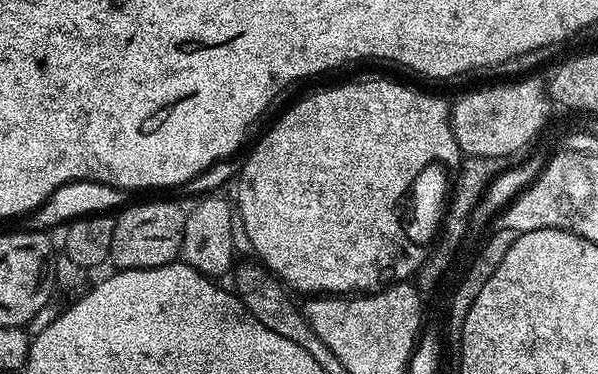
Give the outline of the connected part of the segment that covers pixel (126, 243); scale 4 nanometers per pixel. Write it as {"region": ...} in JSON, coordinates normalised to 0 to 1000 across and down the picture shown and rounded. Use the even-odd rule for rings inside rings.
{"region":[[[259,535],[254,545],[226,545],[221,556],[216,553],[207,553],[192,591],[184,703],[192,703],[191,714],[199,722],[261,717],[294,703],[301,693],[308,559],[299,559],[279,535]]]}

